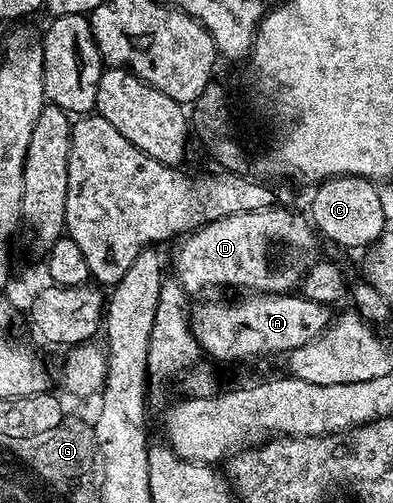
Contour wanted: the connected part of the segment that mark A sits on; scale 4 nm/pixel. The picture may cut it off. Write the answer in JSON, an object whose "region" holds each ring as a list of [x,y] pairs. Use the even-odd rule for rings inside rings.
{"region":[[[254,292],[239,298],[242,298],[239,302],[202,302],[190,310],[190,326],[194,329],[199,347],[222,362],[242,362],[245,358],[262,358],[265,354],[289,355],[290,351],[317,338],[332,321],[332,314],[326,311],[329,310],[327,303],[308,300],[298,292],[285,294]]]}

